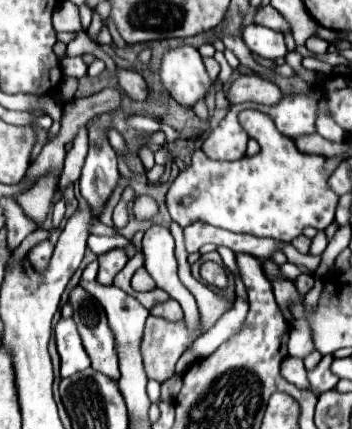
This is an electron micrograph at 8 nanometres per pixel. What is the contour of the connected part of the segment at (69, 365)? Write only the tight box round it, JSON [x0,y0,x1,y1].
[55,318,89,376]

